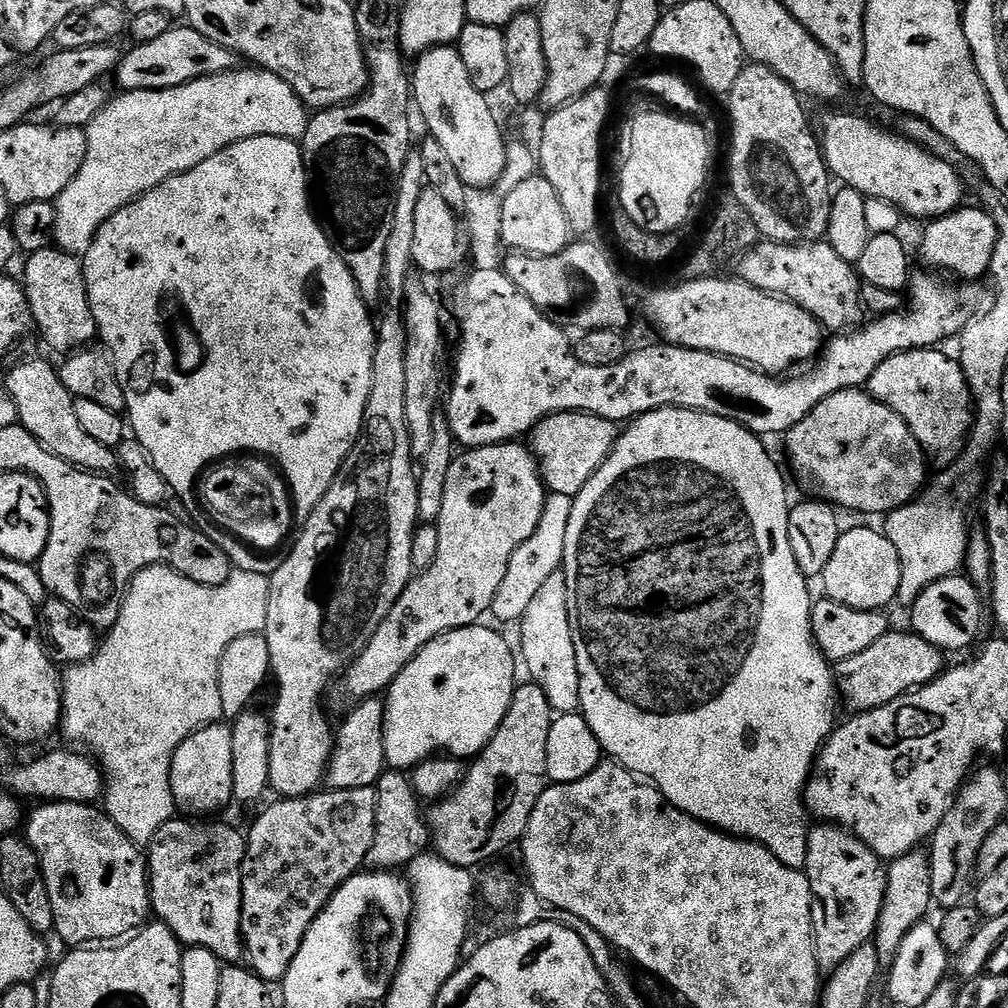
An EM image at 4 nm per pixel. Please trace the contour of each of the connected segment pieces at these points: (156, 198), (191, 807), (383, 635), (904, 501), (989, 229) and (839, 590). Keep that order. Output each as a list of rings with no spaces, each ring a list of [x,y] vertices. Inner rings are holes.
[[[255,136],[226,146],[218,154],[206,158],[206,162],[198,162],[194,170],[186,170],[170,177],[154,190],[139,196],[114,213],[98,230],[90,250],[82,257],[82,263],[90,310],[94,314],[99,339],[104,339],[103,347],[112,358],[122,394],[126,394],[124,412],[131,435],[148,451],[158,474],[166,478],[171,495],[179,497],[186,492],[186,484],[196,473],[196,468],[209,461],[210,455],[229,452],[232,448],[260,448],[260,452],[272,452],[272,456],[276,456],[276,460],[280,460],[280,464],[288,468],[288,476],[292,476],[292,488],[296,488],[296,504],[300,504],[302,510],[300,521],[307,520],[309,512],[313,512],[316,504],[322,502],[322,498],[336,481],[344,459],[352,452],[364,427],[366,402],[370,398],[372,385],[376,324],[374,316],[368,313],[371,312],[369,305],[361,298],[350,270],[342,262],[342,258],[336,256],[332,243],[324,237],[324,232],[316,221],[308,199],[308,179],[301,145],[295,140],[277,136]],[[167,292],[176,292],[177,298],[184,303],[184,308],[192,319],[192,328],[204,347],[204,361],[201,362],[200,369],[193,371],[187,380],[184,380],[184,373],[176,376],[176,372],[172,372],[178,356],[177,353],[168,352],[168,344],[164,344],[164,332],[160,332],[160,319],[165,315],[160,303]]]
[[[217,722],[200,728],[186,738],[172,756],[171,792],[177,809],[188,816],[202,818],[233,801],[233,759],[231,757],[232,730]]]
[[[509,442],[506,444],[495,444],[494,446],[482,446],[481,448],[470,448],[461,451],[453,459],[450,466],[450,474],[446,474],[446,495],[442,497],[442,514],[435,523],[438,530],[438,558],[434,558],[434,562],[425,572],[413,575],[412,581],[406,586],[406,590],[402,590],[398,602],[394,602],[394,606],[390,606],[390,614],[386,614],[382,626],[378,626],[378,630],[374,630],[374,638],[370,638],[367,646],[360,651],[360,655],[344,669],[342,673],[344,692],[348,696],[352,696],[351,699],[353,701],[367,700],[369,696],[380,696],[394,682],[394,678],[398,678],[398,674],[402,674],[402,670],[406,670],[409,662],[431,640],[438,638],[443,632],[453,632],[459,628],[473,627],[479,621],[476,619],[483,612],[487,613],[491,609],[494,602],[494,594],[498,594],[498,586],[502,586],[502,578],[506,578],[506,566],[510,562],[512,555],[516,553],[516,547],[522,542],[526,542],[526,538],[530,538],[530,534],[534,534],[534,530],[538,530],[538,522],[542,518],[542,510],[544,509],[546,499],[546,485],[543,476],[540,474],[540,466],[537,464],[535,456],[532,455],[532,449],[525,445],[523,448],[520,444],[523,443]]]
[[[858,388],[830,394],[830,398],[818,402],[818,406],[814,406],[814,410],[810,410],[810,414],[802,418],[802,422],[798,422],[798,426],[786,433],[786,440],[789,462],[802,475],[809,476],[825,492],[823,495],[841,509],[844,507],[852,512],[887,514],[911,504],[926,484],[926,457],[906,422],[898,414],[894,414],[894,410]]]
[[[961,206],[955,212],[948,212],[938,216],[927,225],[924,237],[920,240],[920,256],[929,264],[929,269],[945,268],[953,272],[953,277],[964,282],[976,282],[993,267],[992,259],[998,256],[996,243],[998,242],[998,226],[993,213],[983,212],[980,208]]]
[[[872,528],[841,531],[838,546],[834,546],[834,554],[830,554],[830,562],[826,562],[822,577],[823,595],[827,599],[842,602],[842,606],[850,606],[854,610],[878,612],[896,600],[898,582],[902,582],[898,550],[894,550],[894,542],[890,542],[883,531],[876,529],[875,532]]]

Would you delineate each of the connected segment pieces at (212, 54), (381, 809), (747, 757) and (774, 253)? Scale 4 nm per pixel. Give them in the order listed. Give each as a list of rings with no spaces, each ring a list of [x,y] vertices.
[[[170,26],[166,34],[154,38],[154,42],[136,44],[128,53],[124,52],[114,69],[114,77],[121,84],[119,87],[126,92],[166,90],[198,78],[234,72],[241,67],[241,57],[235,52],[226,50],[226,46],[218,46],[218,42],[210,42],[210,38],[198,34],[198,30],[190,26],[183,27]]]
[[[385,770],[374,787],[376,790],[376,833],[374,834],[374,846],[370,846],[366,864],[372,870],[400,870],[414,858],[423,856],[429,851],[430,829],[428,822],[422,815],[422,808],[420,812],[422,804],[412,787],[411,779],[403,771]]]
[[[659,408],[648,412],[644,416],[637,416],[627,425],[628,428],[619,433],[612,452],[606,458],[606,462],[582,486],[582,490],[573,499],[570,510],[570,526],[566,526],[566,550],[564,551],[564,563],[562,571],[566,578],[566,590],[568,591],[568,613],[570,614],[570,634],[574,638],[574,650],[578,658],[578,674],[580,675],[580,707],[584,720],[590,726],[592,733],[598,738],[601,749],[608,752],[613,761],[619,762],[629,772],[636,773],[652,787],[657,788],[664,799],[678,810],[690,814],[703,824],[715,828],[717,832],[724,832],[728,836],[736,836],[739,840],[753,840],[755,844],[762,845],[770,854],[778,858],[778,862],[803,866],[808,853],[808,834],[810,831],[810,813],[804,807],[804,788],[808,784],[808,777],[812,774],[820,748],[827,740],[830,733],[838,727],[836,720],[836,704],[838,705],[838,693],[836,690],[836,678],[833,665],[821,654],[812,639],[812,605],[814,595],[808,589],[809,577],[802,574],[798,562],[794,562],[794,550],[790,550],[790,538],[788,537],[788,488],[784,485],[784,476],[780,473],[778,465],[772,461],[770,453],[764,449],[765,441],[756,433],[745,428],[737,420],[727,416],[715,416],[709,412],[698,412],[695,408]]]
[[[761,242],[739,257],[739,264],[739,279],[772,296],[783,296],[794,302],[825,329],[833,328],[833,333],[855,329],[865,319],[866,313],[860,301],[862,281],[855,267],[838,258],[826,242],[811,246]]]

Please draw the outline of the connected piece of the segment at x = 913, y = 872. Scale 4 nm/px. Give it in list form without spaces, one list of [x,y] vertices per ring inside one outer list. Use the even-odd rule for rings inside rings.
[[[917,850],[907,852],[905,856],[899,856],[899,858],[891,861],[891,863],[887,865],[886,883],[884,886],[884,905],[880,911],[876,935],[874,937],[876,953],[878,954],[881,965],[891,966],[896,957],[898,946],[902,946],[902,938],[906,938],[906,934],[910,934],[910,930],[914,930],[914,926],[921,923],[921,921],[927,917],[924,915],[927,914],[928,907],[933,907],[933,904],[932,891],[930,890],[930,862],[928,861],[927,851]]]

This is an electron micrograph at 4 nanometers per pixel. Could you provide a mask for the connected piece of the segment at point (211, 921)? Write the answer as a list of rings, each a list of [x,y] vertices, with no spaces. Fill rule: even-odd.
[[[174,818],[162,826],[152,839],[146,856],[152,908],[157,919],[180,939],[181,945],[205,948],[222,962],[236,962],[244,955],[244,939],[240,933],[241,908],[244,901],[241,862],[245,858],[247,839],[242,832],[239,833],[226,824],[208,822],[211,821]]]

